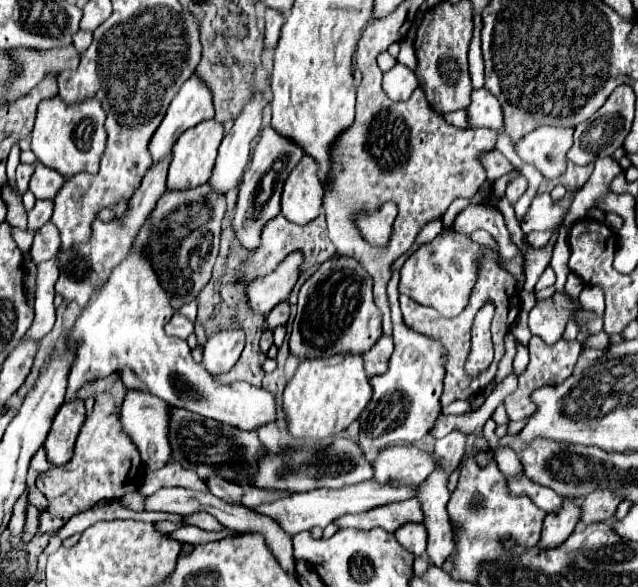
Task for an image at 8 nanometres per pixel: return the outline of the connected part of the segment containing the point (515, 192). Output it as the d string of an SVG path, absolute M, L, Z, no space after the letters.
M517 176L515 180L511 180L511 182L509 182L505 196L507 196L507 200L509 200L511 204L515 204L515 202L523 196L523 192L525 192L525 190L527 190L527 180L525 180L523 176Z

